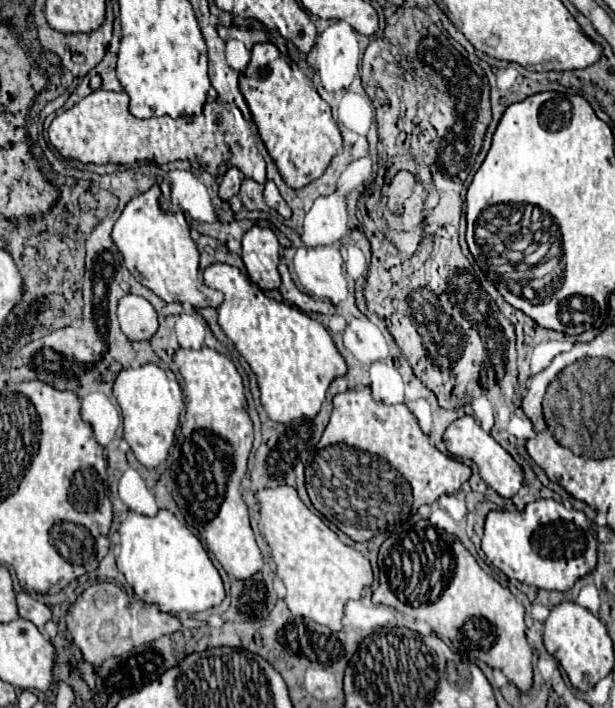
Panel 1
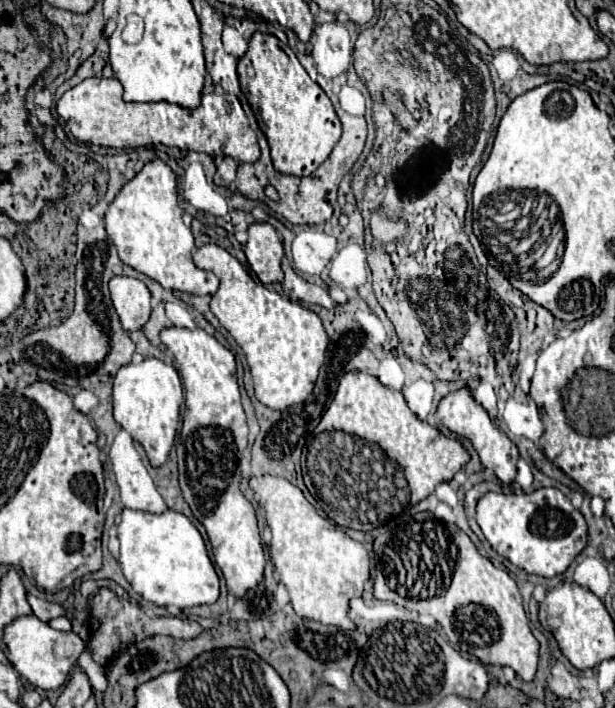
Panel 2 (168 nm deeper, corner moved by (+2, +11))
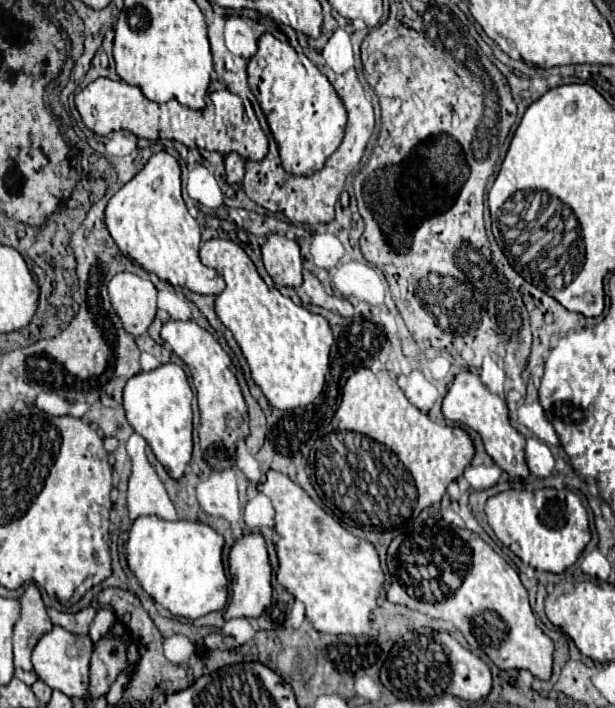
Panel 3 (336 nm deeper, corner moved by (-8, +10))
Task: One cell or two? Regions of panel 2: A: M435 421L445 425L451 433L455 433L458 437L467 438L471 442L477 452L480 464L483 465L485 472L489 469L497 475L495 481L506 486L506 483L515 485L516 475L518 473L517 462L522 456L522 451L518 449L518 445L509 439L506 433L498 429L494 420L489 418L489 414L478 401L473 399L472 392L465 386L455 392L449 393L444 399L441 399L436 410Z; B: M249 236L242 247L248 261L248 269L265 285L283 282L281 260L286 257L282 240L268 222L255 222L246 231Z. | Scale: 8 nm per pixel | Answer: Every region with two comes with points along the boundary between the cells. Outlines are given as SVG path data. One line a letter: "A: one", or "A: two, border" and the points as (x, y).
A: one
B: one

